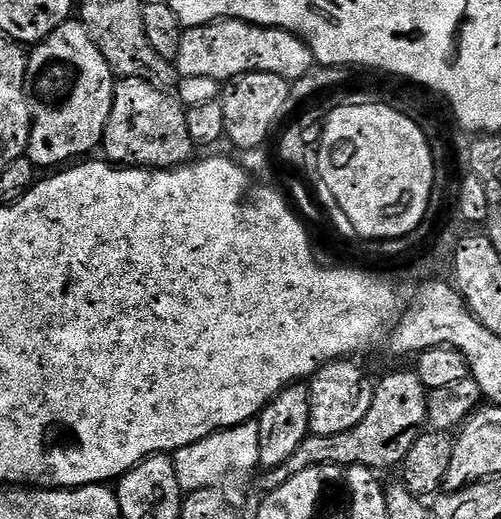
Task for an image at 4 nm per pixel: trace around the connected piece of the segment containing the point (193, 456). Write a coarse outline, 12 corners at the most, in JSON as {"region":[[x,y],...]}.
{"region":[[258,423],[219,429],[172,457],[181,492],[233,495],[257,472]]}

